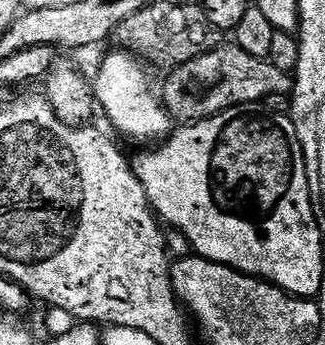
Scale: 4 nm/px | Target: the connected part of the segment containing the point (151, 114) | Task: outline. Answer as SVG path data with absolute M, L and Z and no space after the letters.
M111 53L105 56L100 71L94 77L94 93L102 114L112 121L112 126L118 133L125 134L136 142L155 143L167 139L173 133L174 119L164 109L157 87L156 90L152 87L145 63L130 54Z

